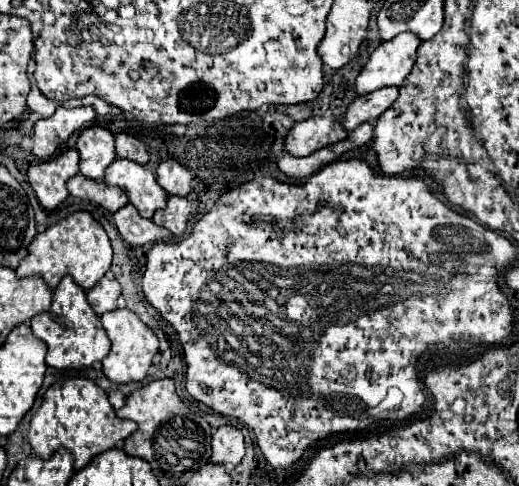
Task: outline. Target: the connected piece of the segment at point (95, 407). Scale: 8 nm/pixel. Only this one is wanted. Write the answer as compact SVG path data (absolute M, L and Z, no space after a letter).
M65 377L45 391L41 407L31 417L29 443L41 459L51 457L59 447L67 447L75 457L75 469L83 469L95 455L119 447L133 431L135 421L119 419L99 385L85 377Z

